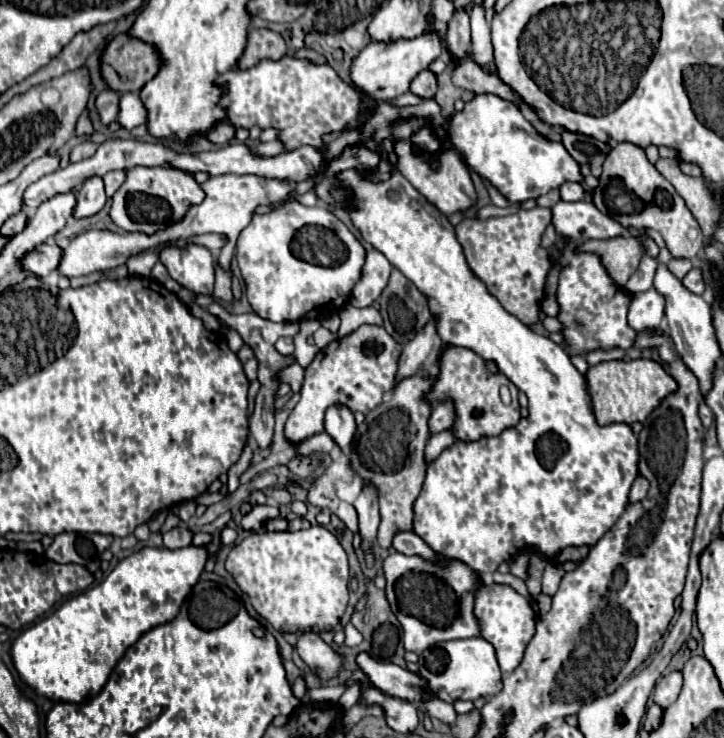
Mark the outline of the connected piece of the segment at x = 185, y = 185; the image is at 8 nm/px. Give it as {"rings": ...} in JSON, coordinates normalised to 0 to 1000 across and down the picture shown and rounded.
{"rings":[[[186,226],[175,232],[175,245],[156,264],[153,297],[170,313],[192,313],[211,318],[225,313],[231,305],[253,299],[261,280],[280,275],[283,259],[269,245],[267,237],[244,229],[214,229],[214,226]]]}

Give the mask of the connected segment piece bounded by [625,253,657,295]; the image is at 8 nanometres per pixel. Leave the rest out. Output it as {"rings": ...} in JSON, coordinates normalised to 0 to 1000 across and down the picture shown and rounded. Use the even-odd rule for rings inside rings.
{"rings":[[[891,343],[891,346],[885,348],[885,356],[883,356],[880,367],[877,367],[877,370],[872,373],[872,378],[866,381],[863,392],[866,392],[869,397],[874,397],[874,400],[899,392],[899,389],[902,389],[899,381],[902,381],[902,375],[905,375],[905,359],[907,359],[907,351],[896,348],[896,346]]]}

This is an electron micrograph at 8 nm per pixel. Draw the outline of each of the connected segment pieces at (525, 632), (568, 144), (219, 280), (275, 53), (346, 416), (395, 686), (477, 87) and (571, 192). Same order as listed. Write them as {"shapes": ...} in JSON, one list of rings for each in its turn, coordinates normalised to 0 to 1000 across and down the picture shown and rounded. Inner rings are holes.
{"shapes":[[[[664,790],[656,798],[656,825],[653,825],[653,831],[662,841],[664,863],[673,866],[684,877],[684,888],[686,888],[692,912],[706,912],[711,907],[711,901],[717,901],[717,896],[722,893],[725,877],[733,869],[733,863],[739,860],[742,831],[733,822],[731,809],[717,806],[703,793],[689,793],[689,790],[670,793],[670,790]]],[[[775,175],[775,183],[778,183],[778,196],[789,207],[789,213],[794,218],[800,218],[802,224],[814,221],[819,237],[827,240],[833,213],[838,210],[838,202],[844,202],[841,194],[833,194],[833,191],[825,191],[825,188],[816,188],[816,186],[805,186],[805,183],[797,183],[797,180],[789,180],[789,178],[778,178],[778,175]]],[[[300,362],[300,367],[297,367],[297,397],[294,397],[294,402],[305,405],[305,408],[314,408],[314,411],[322,411],[319,370],[308,367],[305,362]]],[[[344,39],[341,61],[338,61],[338,69],[336,69],[327,91],[344,93],[347,88],[352,88],[352,83],[360,83],[363,77],[385,80],[385,77],[391,77],[391,72],[396,72],[396,64],[385,45],[380,45],[374,39]]],[[[457,549],[449,557],[449,587],[468,603],[479,606],[490,589],[490,565],[479,549]]],[[[496,885],[490,896],[496,907],[501,909],[504,923],[518,928],[521,934],[540,939],[559,950],[595,947],[590,944],[590,939],[584,939],[584,923],[579,923],[579,912],[568,912],[543,898],[521,896],[510,885]]],[[[645,72],[642,83],[631,93],[626,93],[626,112],[631,118],[653,123],[653,126],[684,126],[700,137],[714,140],[725,150],[736,150],[731,142],[722,142],[722,137],[717,137],[717,131],[711,131],[709,121],[700,121],[700,115],[695,115],[695,110],[689,110],[686,99],[678,99],[678,104],[673,104],[673,99],[667,99],[667,93],[656,93],[656,88],[651,88],[651,72]]],[[[778,248],[772,253],[772,259],[775,259],[778,272],[802,272],[808,267],[808,259],[805,259],[802,248]]]]}

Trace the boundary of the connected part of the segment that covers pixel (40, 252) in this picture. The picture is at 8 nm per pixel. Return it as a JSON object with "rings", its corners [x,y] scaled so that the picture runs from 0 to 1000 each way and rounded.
{"rings":[[[59,329],[59,332],[48,335],[43,343],[37,343],[29,351],[26,362],[40,370],[48,370],[51,375],[62,375],[70,367],[76,367],[76,359],[81,359],[81,343],[84,343],[84,337],[79,332]]]}

